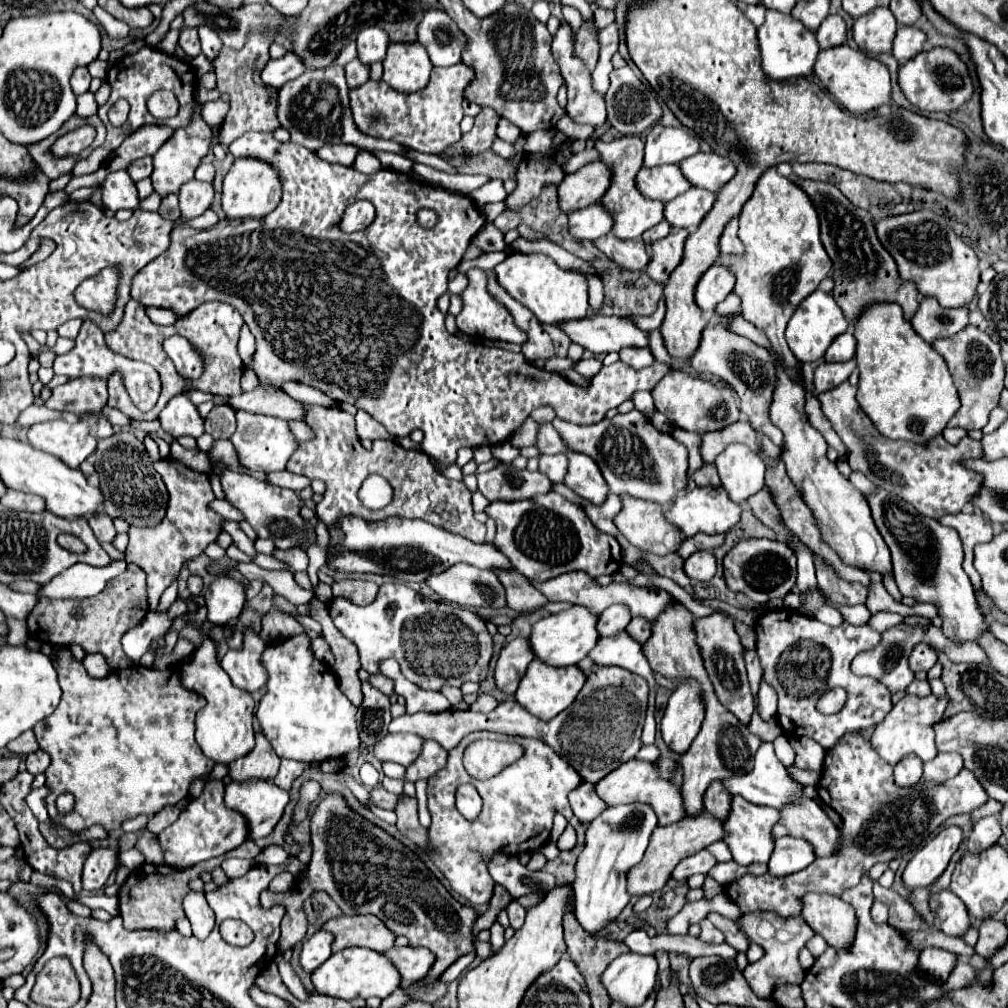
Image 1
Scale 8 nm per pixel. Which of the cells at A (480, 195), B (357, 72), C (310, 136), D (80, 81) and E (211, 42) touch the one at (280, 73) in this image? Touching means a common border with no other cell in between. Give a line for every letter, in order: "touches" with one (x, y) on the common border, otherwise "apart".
A: apart
B: apart
C: touches (292, 79)
D: apart
E: apart

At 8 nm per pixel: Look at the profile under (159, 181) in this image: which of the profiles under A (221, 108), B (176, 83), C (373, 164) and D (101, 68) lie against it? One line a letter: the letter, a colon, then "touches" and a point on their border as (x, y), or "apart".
A: touches (204, 119)
B: touches (190, 117)
C: apart
D: apart

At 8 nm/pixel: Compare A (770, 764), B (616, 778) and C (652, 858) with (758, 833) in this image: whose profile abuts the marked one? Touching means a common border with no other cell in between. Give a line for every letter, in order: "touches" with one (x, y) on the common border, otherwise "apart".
A: touches (755, 802)
B: apart
C: touches (723, 829)

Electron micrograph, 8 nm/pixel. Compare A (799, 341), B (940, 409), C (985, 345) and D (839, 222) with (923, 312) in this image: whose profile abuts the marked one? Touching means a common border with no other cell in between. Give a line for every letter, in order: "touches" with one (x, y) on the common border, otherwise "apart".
A: apart
B: touches (918, 333)
C: touches (949, 336)
D: touches (917, 308)

